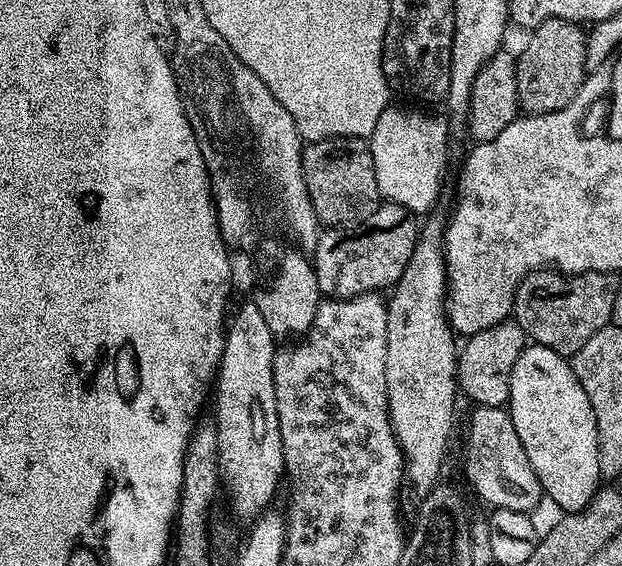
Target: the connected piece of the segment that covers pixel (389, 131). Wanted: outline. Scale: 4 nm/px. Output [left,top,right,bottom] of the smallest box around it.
[370,104,448,216]

